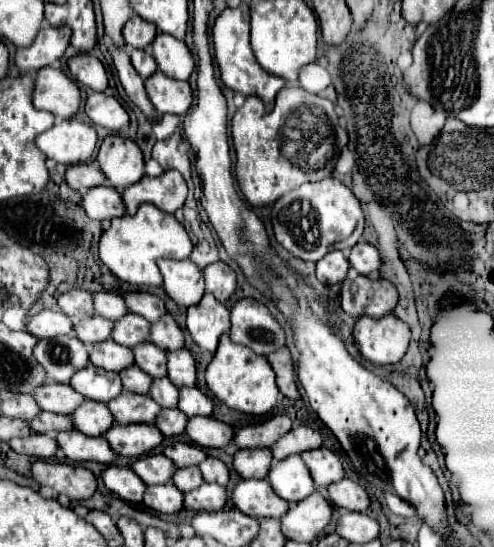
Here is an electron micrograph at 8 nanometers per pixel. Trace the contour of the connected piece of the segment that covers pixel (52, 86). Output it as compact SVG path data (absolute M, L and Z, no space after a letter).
M42 67L36 75L36 87L32 95L34 107L50 111L56 117L68 119L76 115L80 107L80 89L56 67Z

